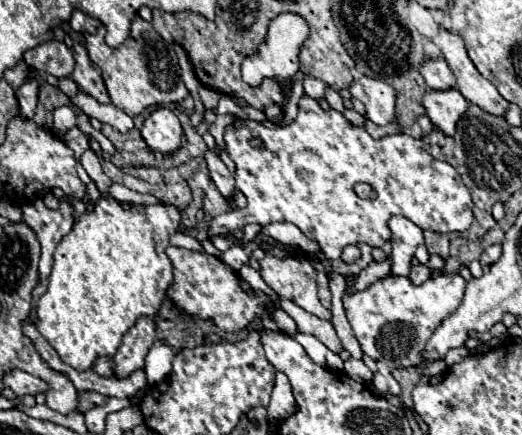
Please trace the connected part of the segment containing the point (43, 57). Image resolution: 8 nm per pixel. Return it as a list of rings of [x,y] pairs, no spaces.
[[[58,40],[44,42],[44,44],[28,50],[24,56],[26,56],[26,64],[30,68],[34,68],[36,72],[42,72],[42,74],[52,74],[56,78],[66,78],[74,70],[72,52],[66,48],[64,42],[58,42]]]

